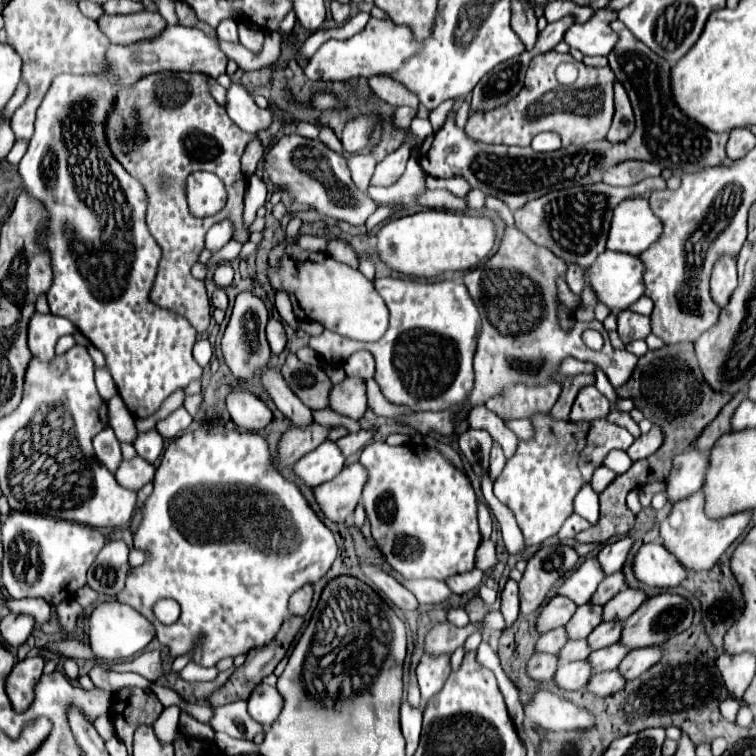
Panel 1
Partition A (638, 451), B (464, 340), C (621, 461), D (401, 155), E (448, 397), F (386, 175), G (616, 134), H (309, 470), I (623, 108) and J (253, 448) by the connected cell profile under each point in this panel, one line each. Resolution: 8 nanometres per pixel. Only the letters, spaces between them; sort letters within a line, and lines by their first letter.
A
B E
C
D F
G I
H
J

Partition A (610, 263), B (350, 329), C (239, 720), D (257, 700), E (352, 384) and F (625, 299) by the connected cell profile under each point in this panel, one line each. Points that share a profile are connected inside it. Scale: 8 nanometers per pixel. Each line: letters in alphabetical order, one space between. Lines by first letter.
A F
B
C
D
E

